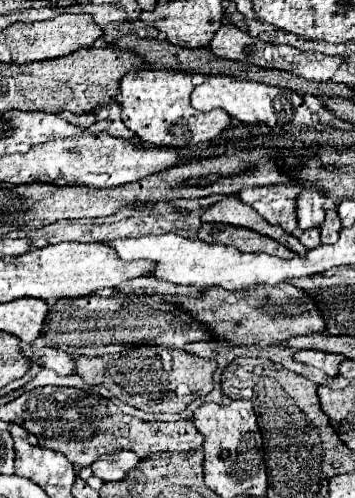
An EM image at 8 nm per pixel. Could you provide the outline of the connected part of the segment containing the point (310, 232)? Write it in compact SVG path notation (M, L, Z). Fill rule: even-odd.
M312 227L312 229L306 229L300 237L300 243L306 247L306 249L314 249L320 245L320 229L318 227Z

